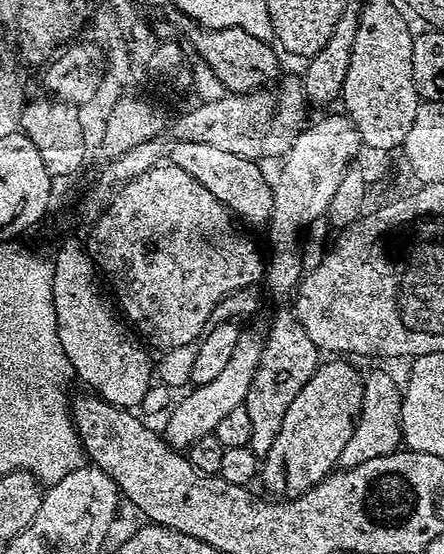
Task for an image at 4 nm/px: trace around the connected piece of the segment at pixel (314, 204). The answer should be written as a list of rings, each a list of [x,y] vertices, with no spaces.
[[[327,117],[316,125],[308,124],[291,142],[291,149],[282,158],[279,178],[274,178],[273,211],[265,226],[267,245],[271,254],[265,257],[265,282],[275,293],[298,286],[305,270],[299,254],[301,234],[313,219],[324,216],[329,199],[337,192],[341,179],[352,168],[355,156],[361,150],[359,133],[350,117]]]

